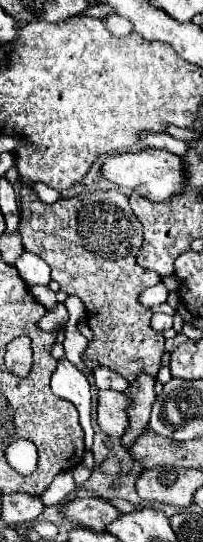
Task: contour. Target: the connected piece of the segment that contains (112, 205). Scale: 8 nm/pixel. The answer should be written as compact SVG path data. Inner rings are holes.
M22 186L20 190L22 202L22 220L18 224L18 232L22 236L22 244L26 250L40 256L52 270L52 280L60 284L60 290L66 294L78 296L86 306L86 324L92 330L94 338L88 342L84 350L84 358L98 360L98 364L112 368L122 378L132 382L142 370L158 370L160 358L164 352L164 336L150 326L152 310L142 308L138 304L138 296L144 288L160 282L160 276L154 270L146 270L136 262L140 246L144 242L142 224L134 216L128 196L118 190L92 192L90 196L74 196L62 198L56 204L44 204L38 200L36 192L30 186Z

